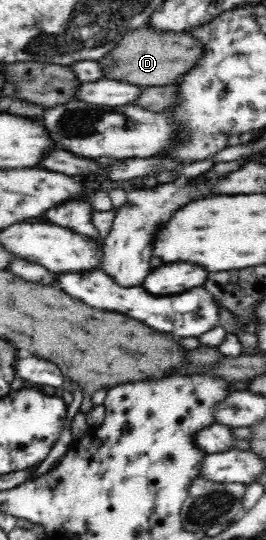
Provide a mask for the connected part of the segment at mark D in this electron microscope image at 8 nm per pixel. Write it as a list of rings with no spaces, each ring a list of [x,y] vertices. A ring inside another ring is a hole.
[[[142,26],[125,34],[114,50],[99,60],[108,79],[120,80],[140,87],[178,84],[205,55],[203,42],[186,33],[160,32]]]

